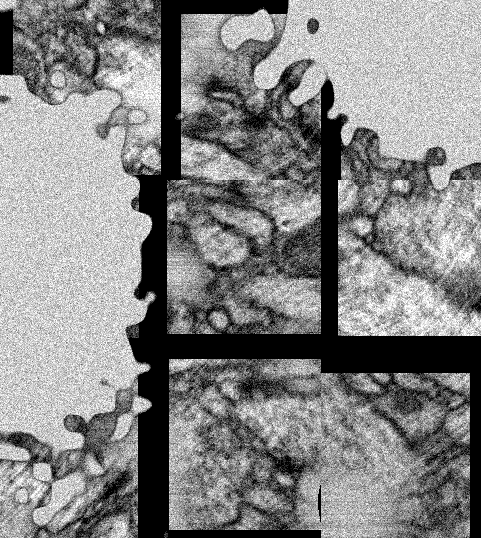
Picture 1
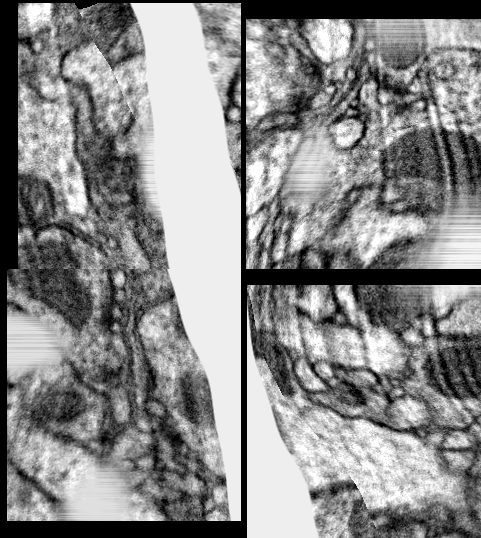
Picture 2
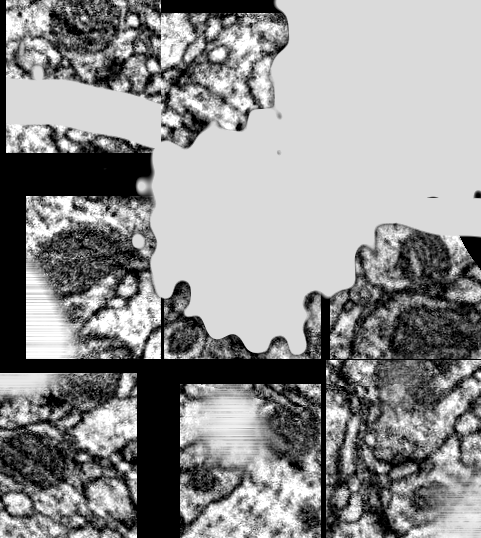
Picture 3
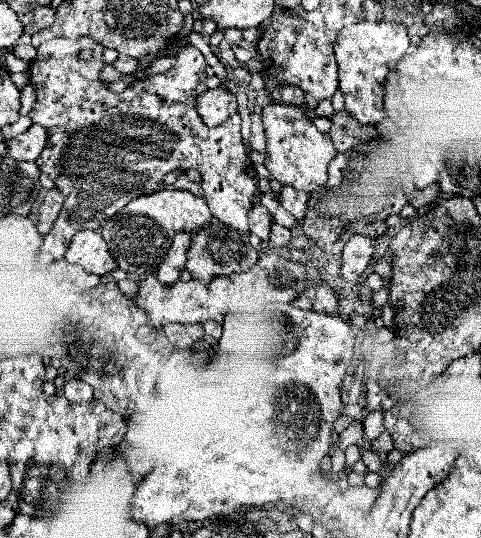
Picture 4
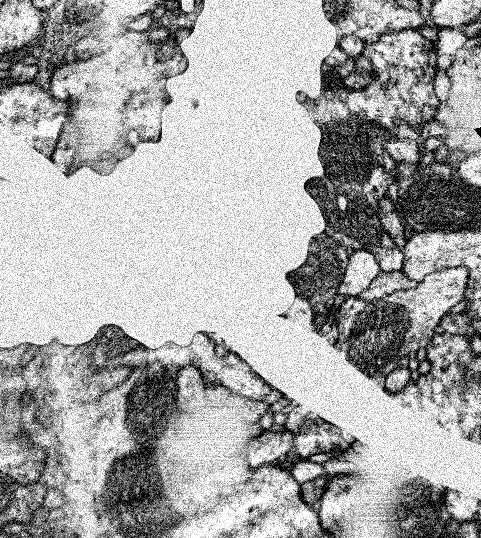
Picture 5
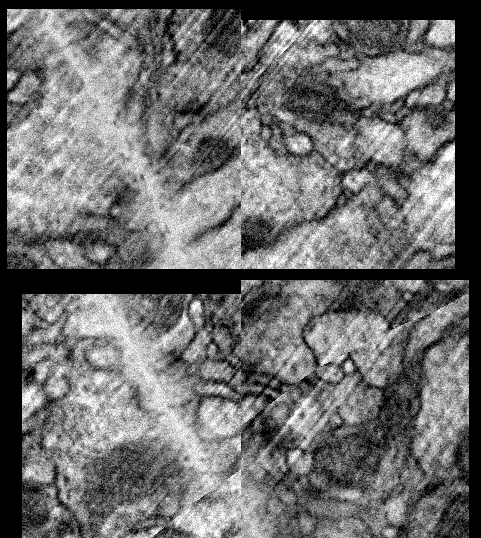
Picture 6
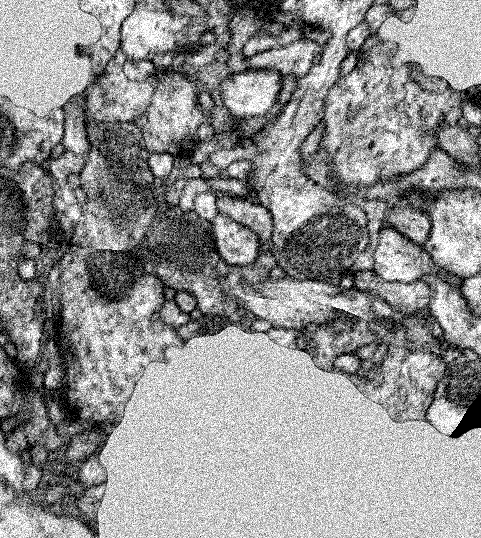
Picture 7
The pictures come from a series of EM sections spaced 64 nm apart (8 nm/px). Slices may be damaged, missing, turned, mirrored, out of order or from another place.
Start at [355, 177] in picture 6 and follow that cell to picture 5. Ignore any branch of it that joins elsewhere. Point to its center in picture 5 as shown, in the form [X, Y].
[302, 471]

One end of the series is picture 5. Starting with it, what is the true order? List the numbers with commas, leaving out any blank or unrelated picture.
5, 4, 2, 3, 6, 1, 7

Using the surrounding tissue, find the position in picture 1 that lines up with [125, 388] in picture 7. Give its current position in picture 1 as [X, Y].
[335, 466]

